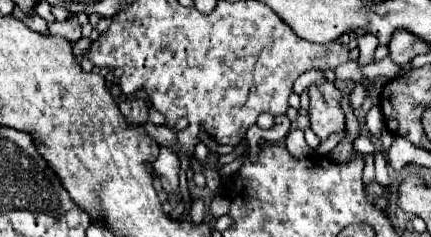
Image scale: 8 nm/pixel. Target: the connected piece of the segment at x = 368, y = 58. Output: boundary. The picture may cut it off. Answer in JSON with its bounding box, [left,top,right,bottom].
[356,34,379,67]

